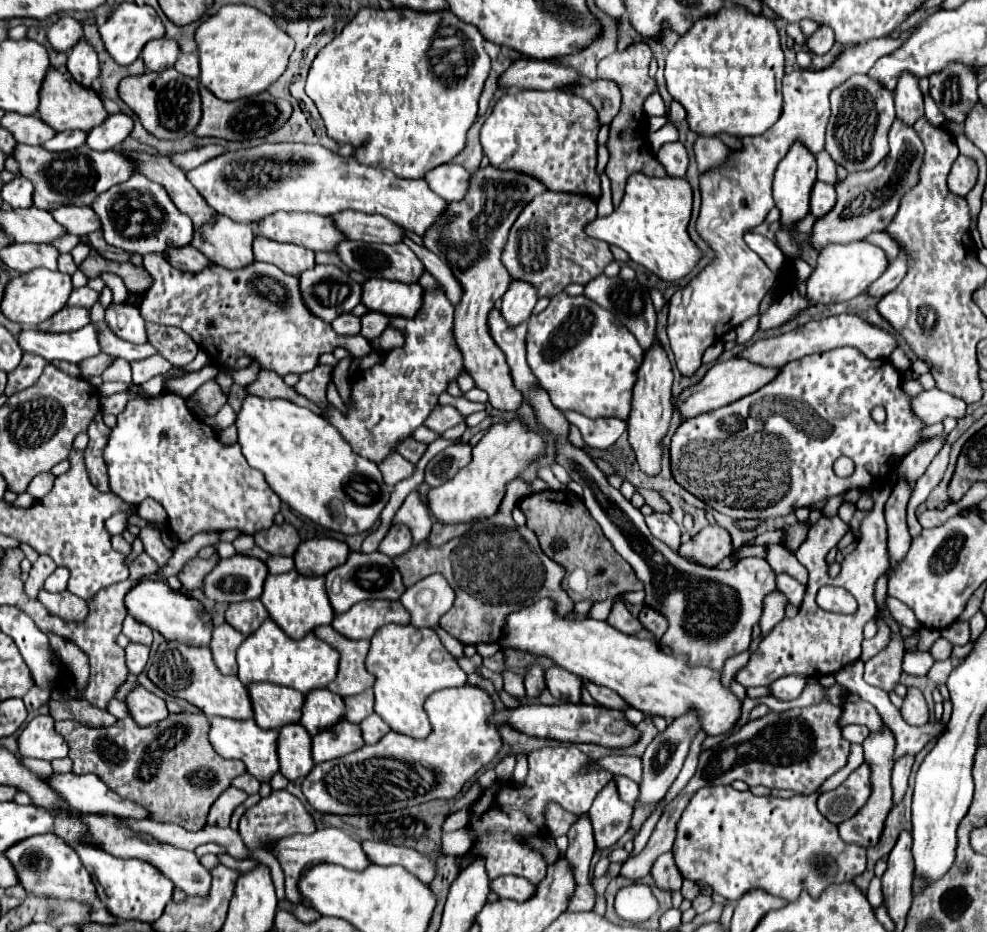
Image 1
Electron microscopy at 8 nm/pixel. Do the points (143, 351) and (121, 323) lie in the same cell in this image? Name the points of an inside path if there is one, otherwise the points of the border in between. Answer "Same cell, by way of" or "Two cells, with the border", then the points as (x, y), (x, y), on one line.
Two cells, with the border (104, 321), (108, 329), (111, 329), (113, 334), (116, 334), (124, 341), (136, 345), (148, 343)

